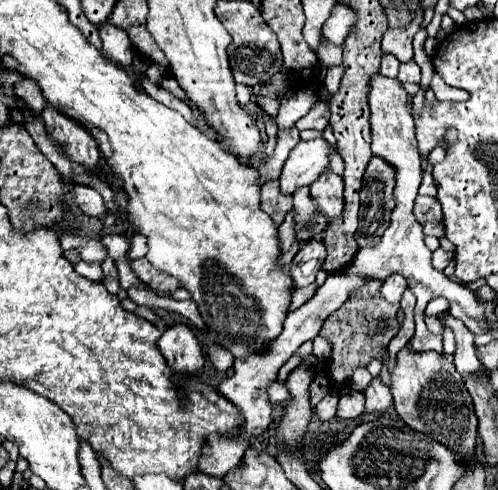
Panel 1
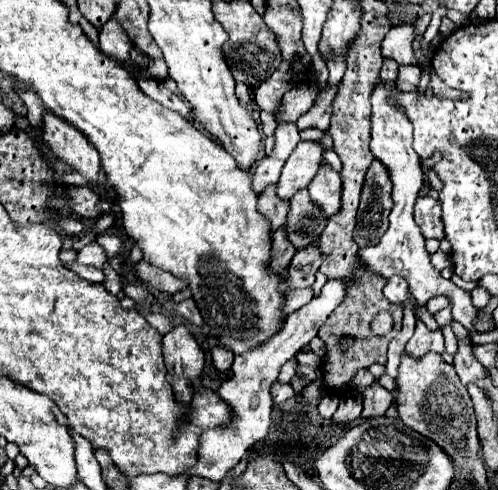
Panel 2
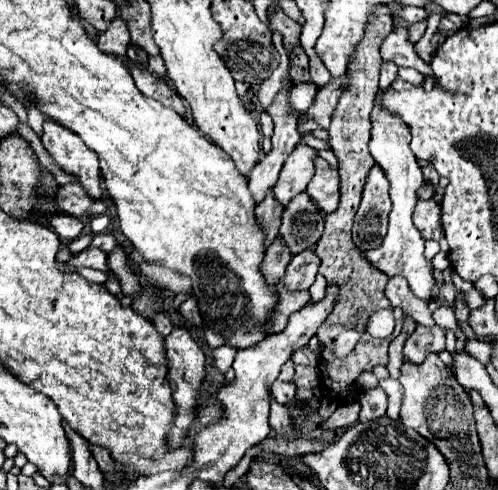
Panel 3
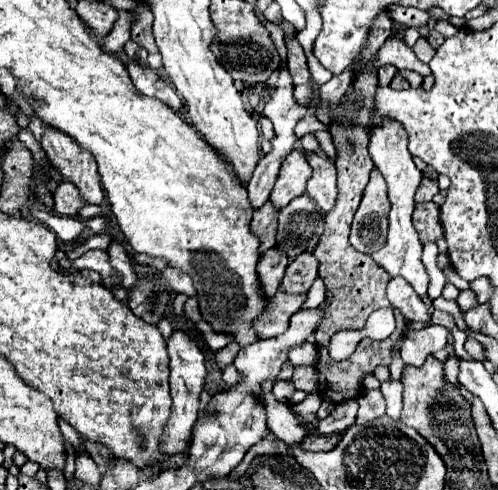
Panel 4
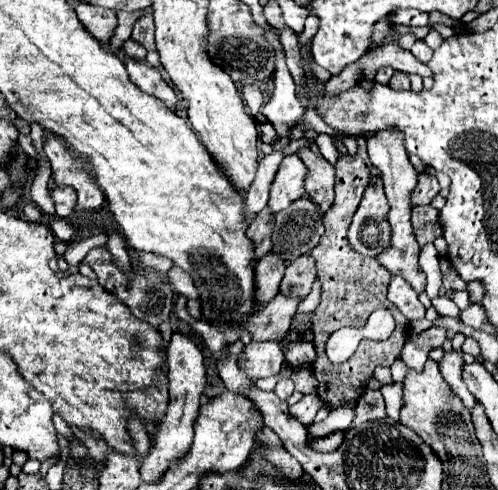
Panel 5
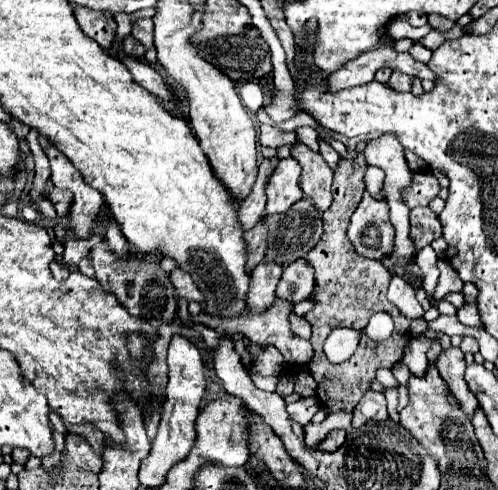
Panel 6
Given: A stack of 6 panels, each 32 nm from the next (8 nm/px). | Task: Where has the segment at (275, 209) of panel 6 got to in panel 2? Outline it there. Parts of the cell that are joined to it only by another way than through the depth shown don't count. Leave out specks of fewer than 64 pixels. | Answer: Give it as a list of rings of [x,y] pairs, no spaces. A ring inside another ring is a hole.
[[[300,142],[282,168],[278,180],[278,192],[284,198],[290,198],[300,188],[306,188],[318,174],[324,162],[326,148],[320,142]]]

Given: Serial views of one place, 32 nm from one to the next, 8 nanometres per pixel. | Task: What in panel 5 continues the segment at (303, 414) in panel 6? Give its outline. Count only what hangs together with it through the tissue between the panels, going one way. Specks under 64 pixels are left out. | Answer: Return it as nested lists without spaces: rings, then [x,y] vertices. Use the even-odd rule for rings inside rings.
[[[310,394],[310,396],[304,396],[298,404],[290,406],[290,410],[292,410],[292,414],[294,414],[304,426],[310,426],[312,420],[314,420],[314,416],[316,416],[316,412],[320,410],[320,406],[322,406],[320,396],[318,396],[318,394]]]

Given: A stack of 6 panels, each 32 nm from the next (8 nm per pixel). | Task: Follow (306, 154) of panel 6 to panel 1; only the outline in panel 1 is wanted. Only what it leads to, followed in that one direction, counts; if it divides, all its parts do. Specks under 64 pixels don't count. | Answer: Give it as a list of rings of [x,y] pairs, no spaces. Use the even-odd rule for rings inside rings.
[[[332,170],[324,172],[312,186],[310,186],[312,198],[316,200],[318,210],[328,216],[330,220],[336,220],[344,212],[344,180],[334,174]]]

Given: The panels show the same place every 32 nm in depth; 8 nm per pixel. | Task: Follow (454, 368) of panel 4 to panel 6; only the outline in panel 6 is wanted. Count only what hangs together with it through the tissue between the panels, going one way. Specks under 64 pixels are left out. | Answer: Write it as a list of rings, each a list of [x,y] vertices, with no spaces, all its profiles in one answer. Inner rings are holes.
[[[456,348],[444,350],[436,362],[440,376],[446,380],[450,392],[458,398],[460,406],[464,408],[464,412],[468,412],[472,416],[472,412],[478,408],[478,400],[476,396],[468,390],[468,384],[464,380],[464,354],[458,354]]]

